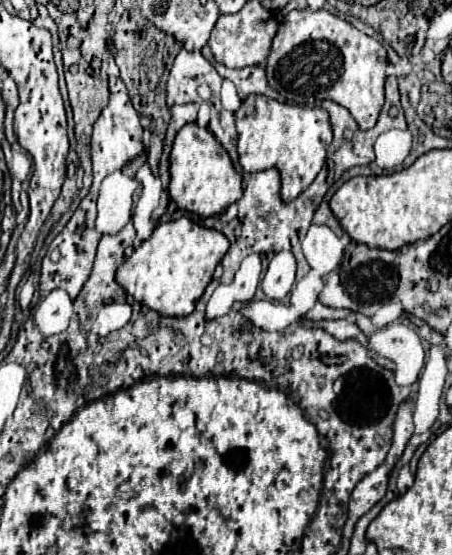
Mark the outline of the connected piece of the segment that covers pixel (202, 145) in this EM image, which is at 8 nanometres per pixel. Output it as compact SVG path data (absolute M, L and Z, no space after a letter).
M188 123L182 131L178 131L172 145L168 191L180 209L200 217L212 217L236 203L244 193L244 185L242 175L234 169L228 151L218 143L218 139L214 139L212 131L198 127L196 123Z

